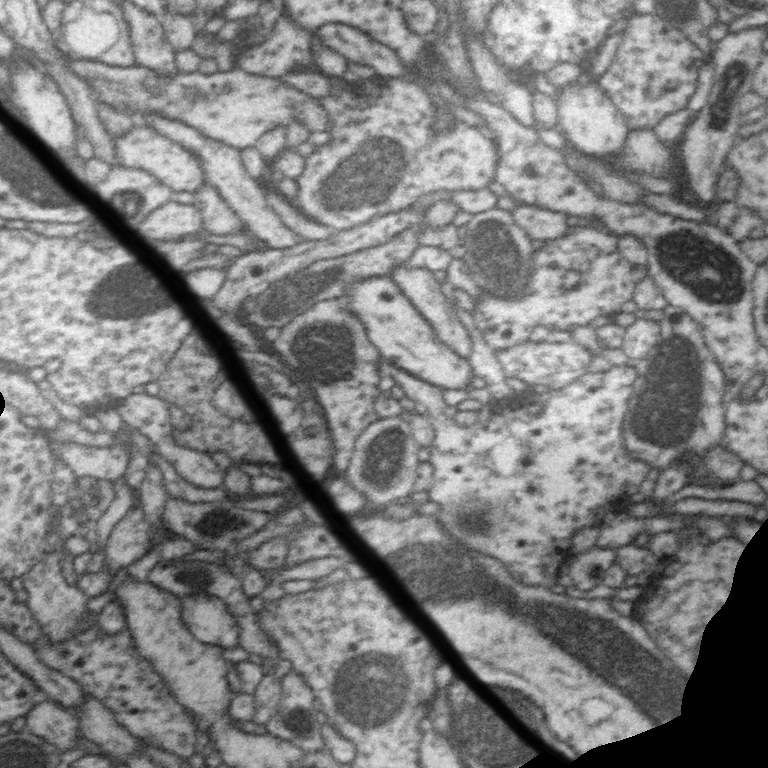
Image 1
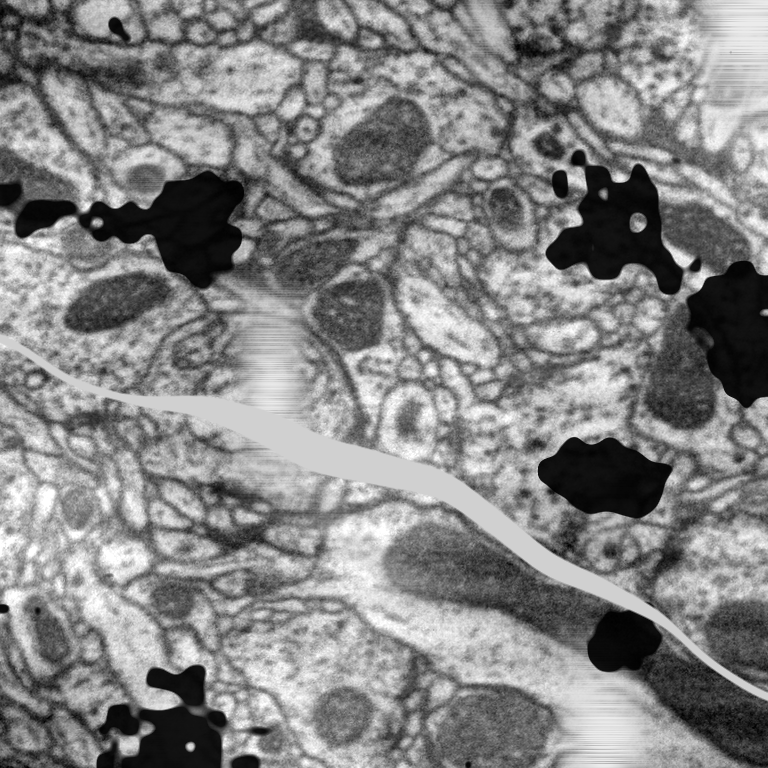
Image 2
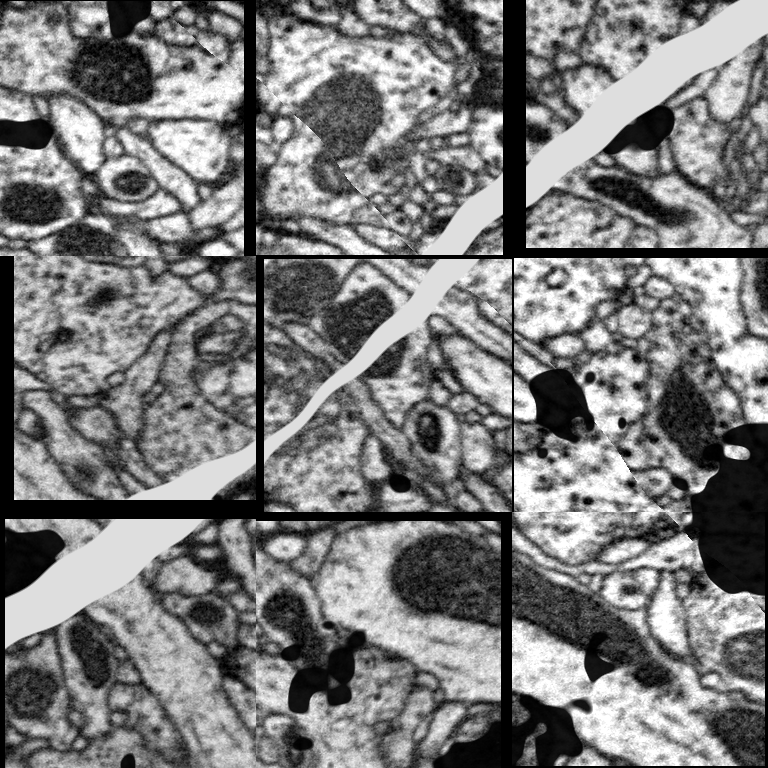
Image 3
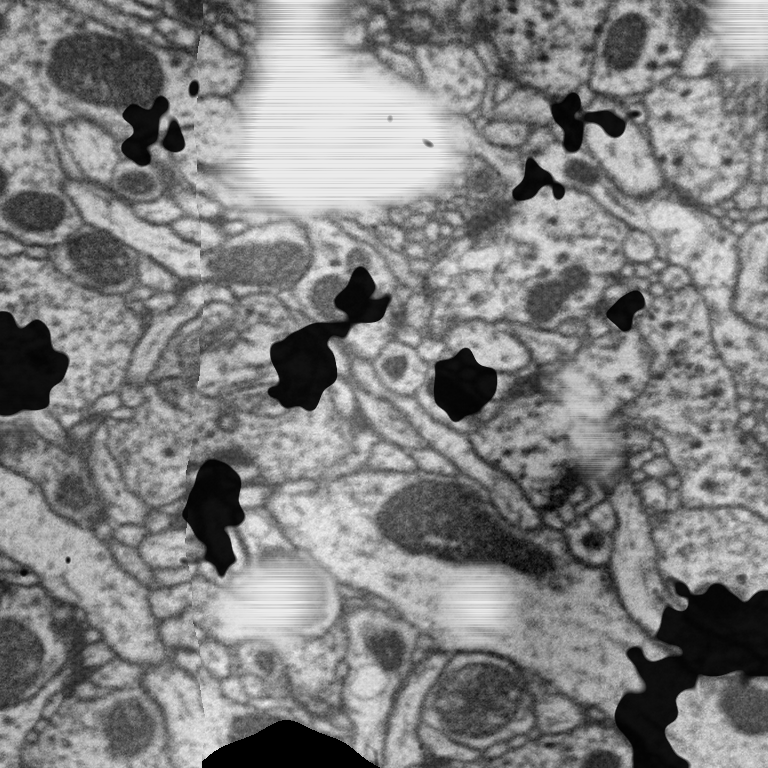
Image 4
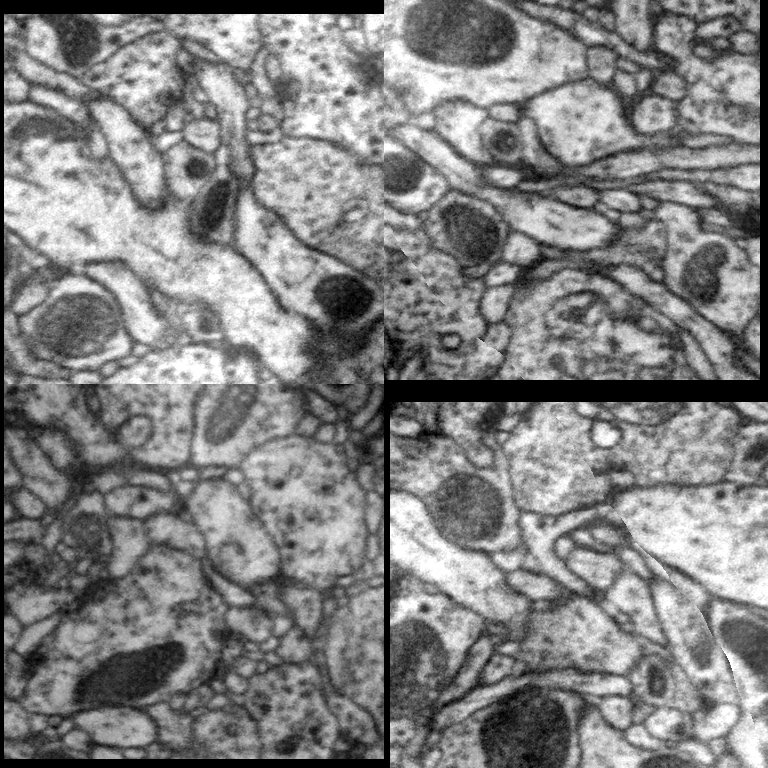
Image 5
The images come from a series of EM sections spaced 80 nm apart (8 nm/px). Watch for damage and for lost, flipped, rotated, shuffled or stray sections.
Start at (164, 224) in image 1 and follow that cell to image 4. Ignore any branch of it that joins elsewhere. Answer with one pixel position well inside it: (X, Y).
(165, 210)

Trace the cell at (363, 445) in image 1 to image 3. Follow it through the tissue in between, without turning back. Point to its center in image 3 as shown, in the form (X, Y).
(433, 429)

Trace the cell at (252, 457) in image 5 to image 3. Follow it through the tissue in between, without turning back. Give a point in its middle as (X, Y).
(698, 142)

